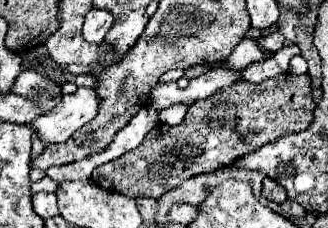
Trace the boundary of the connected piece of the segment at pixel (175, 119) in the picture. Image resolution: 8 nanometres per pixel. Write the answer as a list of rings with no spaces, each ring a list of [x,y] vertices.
[[[175,103],[175,105],[159,111],[159,119],[161,119],[161,123],[167,123],[167,125],[175,125],[175,123],[179,125],[183,121],[187,109],[189,109],[187,103]]]

